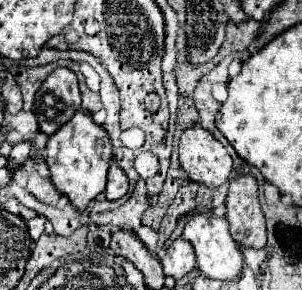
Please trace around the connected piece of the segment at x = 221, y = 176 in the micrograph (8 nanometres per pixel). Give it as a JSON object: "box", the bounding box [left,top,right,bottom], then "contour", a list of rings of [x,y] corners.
{"box":[179,125,231,187],"contour":[[[195,125],[183,131],[179,139],[179,161],[191,181],[205,187],[219,187],[229,181],[231,155],[203,127]]]}

